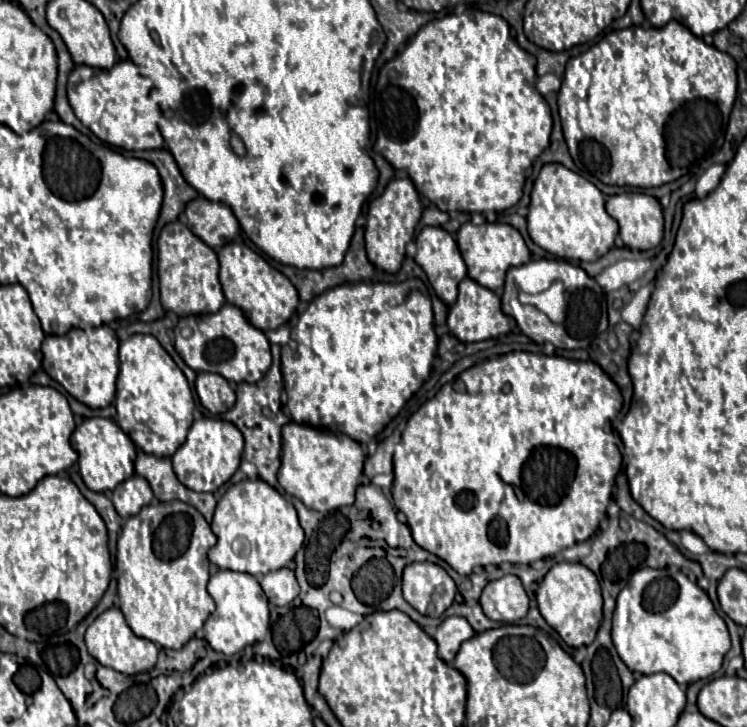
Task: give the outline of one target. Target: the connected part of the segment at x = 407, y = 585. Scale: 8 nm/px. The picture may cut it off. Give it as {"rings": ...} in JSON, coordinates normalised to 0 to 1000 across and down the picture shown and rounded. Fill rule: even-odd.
{"rings":[[[554,773],[541,781],[538,817],[544,828],[568,847],[586,850],[605,831],[610,803],[592,779]]]}

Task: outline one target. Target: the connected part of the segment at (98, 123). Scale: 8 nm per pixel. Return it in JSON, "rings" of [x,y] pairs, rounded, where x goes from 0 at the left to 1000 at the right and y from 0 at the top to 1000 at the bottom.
{"rings":[[[161,83],[145,96],[102,91],[91,107],[91,138],[104,165],[137,195],[166,206],[201,206],[220,201],[220,190],[212,179],[217,146],[203,135],[203,127],[212,118],[214,116],[203,107],[187,105],[182,88],[174,83]]]}

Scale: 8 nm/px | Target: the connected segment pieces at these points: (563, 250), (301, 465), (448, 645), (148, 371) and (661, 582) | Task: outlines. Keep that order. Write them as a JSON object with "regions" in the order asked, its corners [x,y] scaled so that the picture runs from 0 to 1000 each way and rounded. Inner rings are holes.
{"regions":[[[[728,226],[710,267],[707,322],[715,336],[747,355],[798,360],[822,338],[827,308],[809,289],[809,267],[793,250],[752,226]]],[[[396,580],[378,589],[378,641],[372,646],[372,663],[415,702],[442,704],[471,696],[474,677],[485,666],[485,641],[485,613],[458,594],[436,594]]],[[[600,847],[586,864],[584,864],[584,886],[586,886],[586,902],[597,911],[605,913],[610,897],[616,894],[616,886],[624,883],[627,878],[635,875],[632,861],[627,858],[624,850],[618,847]]],[[[179,459],[161,473],[161,512],[155,536],[155,580],[195,624],[230,630],[257,583],[260,545],[249,517],[201,459]]],[[[865,781],[843,792],[841,806],[830,814],[825,825],[825,839],[819,850],[819,880],[827,894],[827,902],[846,924],[854,927],[892,924],[908,941],[924,941],[924,938],[950,933],[964,922],[969,900],[977,894],[975,864],[969,853],[959,845],[950,823],[932,801],[924,801],[905,781],[886,781],[886,784]]]]}

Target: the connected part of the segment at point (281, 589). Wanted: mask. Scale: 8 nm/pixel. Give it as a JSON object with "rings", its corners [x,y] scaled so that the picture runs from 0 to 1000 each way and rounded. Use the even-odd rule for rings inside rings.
{"rings":[[[375,781],[369,787],[359,787],[348,795],[348,806],[353,809],[356,823],[367,834],[386,834],[402,814],[396,792],[386,781]]]}

